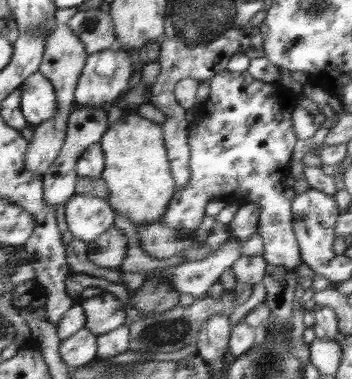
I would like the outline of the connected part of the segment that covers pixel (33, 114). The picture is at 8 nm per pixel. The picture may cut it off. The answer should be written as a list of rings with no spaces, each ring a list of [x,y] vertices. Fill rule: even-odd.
[[[39,71],[24,80],[20,108],[24,118],[34,126],[46,122],[59,112],[55,85]]]

